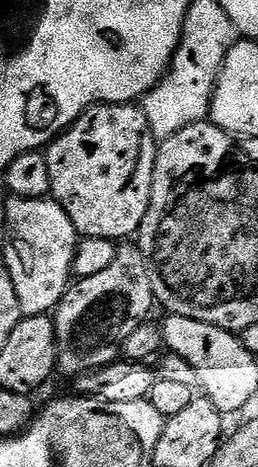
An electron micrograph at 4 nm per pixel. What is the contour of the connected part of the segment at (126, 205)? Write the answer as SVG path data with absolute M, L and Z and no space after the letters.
M135 103L93 104L46 149L52 183L51 199L57 200L62 210L66 210L81 237L127 241L139 233L150 206L157 147L158 141L150 130L150 122L146 122L143 107Z

